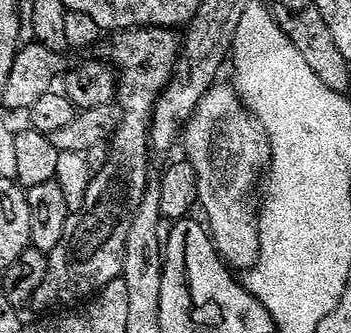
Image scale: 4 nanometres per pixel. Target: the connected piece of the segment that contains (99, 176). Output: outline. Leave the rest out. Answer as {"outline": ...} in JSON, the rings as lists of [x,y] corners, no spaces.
{"outline":[[[135,27],[129,31],[115,31],[109,39],[108,63],[116,72],[117,127],[105,148],[106,160],[99,167],[97,164],[90,176],[81,211],[71,211],[66,218],[64,234],[56,241],[56,249],[46,256],[44,281],[36,285],[36,293],[32,293],[29,302],[31,308],[42,311],[38,313],[49,312],[46,311],[49,307],[58,307],[61,303],[77,304],[108,285],[108,281],[121,276],[124,237],[128,237],[134,211],[148,186],[146,151],[150,142],[150,118],[158,95],[174,71],[180,35],[168,27]]]}

